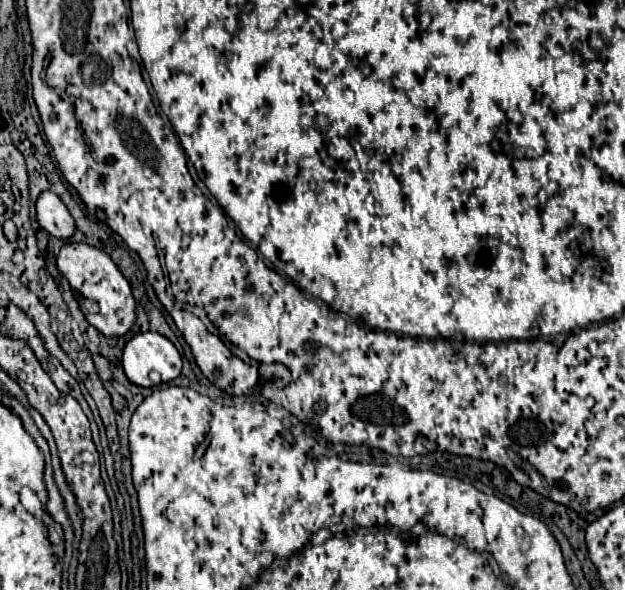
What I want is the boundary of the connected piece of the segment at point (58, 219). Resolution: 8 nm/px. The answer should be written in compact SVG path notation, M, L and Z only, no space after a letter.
M44 190L36 200L36 220L42 230L56 238L70 238L76 230L74 218L64 202L50 190Z

